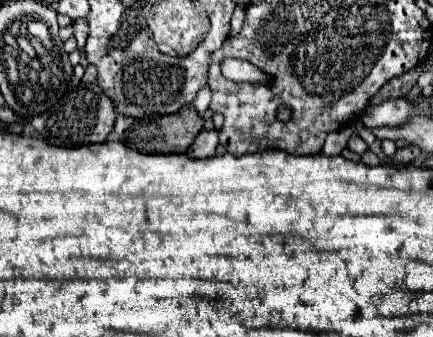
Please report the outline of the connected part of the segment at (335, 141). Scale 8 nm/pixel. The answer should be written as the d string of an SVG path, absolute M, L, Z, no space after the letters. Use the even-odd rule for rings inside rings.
M344 127L344 129L336 131L336 133L330 133L326 137L326 143L324 143L322 153L324 155L340 155L346 149L348 139L352 139L354 135L356 135L356 129L354 127Z

